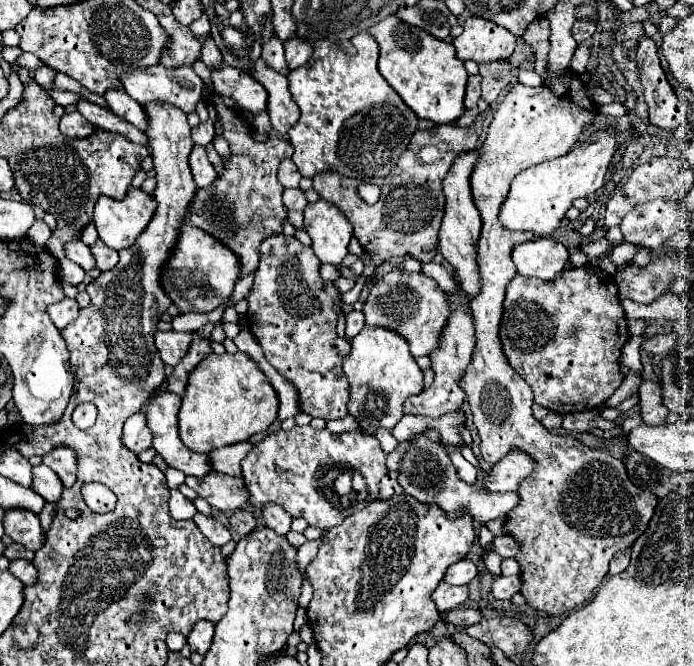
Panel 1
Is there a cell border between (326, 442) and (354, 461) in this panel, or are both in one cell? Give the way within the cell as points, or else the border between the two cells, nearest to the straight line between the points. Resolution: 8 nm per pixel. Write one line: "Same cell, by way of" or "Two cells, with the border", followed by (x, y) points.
Same cell, by way of (340, 450)

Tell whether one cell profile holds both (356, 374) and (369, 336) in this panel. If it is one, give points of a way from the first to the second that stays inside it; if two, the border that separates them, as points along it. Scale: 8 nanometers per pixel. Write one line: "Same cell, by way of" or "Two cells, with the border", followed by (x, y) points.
Same cell, by way of (368, 356)

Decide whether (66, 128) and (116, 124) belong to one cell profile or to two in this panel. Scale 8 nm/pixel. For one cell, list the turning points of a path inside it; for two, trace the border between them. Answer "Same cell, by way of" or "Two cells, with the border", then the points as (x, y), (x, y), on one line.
Two cells, with the border (77, 110), (96, 128)

